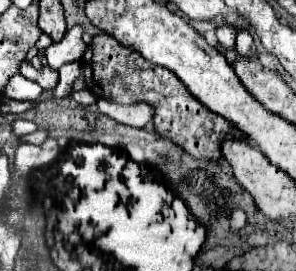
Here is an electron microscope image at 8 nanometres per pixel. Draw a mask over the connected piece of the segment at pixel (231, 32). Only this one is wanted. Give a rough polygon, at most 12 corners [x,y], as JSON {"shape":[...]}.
{"shape":[[222,26],[216,30],[218,40],[226,48],[234,48],[236,28]]}

